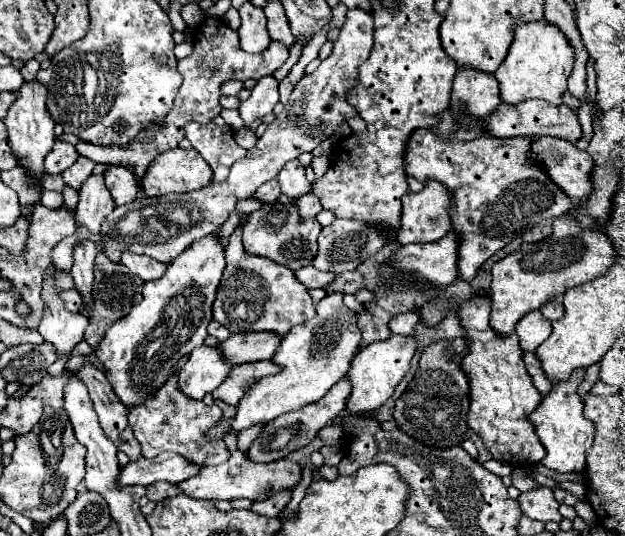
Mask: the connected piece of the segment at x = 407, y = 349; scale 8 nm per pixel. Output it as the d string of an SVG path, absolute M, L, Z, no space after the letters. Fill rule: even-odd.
M392 335L386 341L376 341L374 345L368 345L366 349L358 351L346 373L346 379L350 379L352 385L352 393L346 399L346 411L360 415L360 413L372 413L378 407L382 407L392 397L400 379L408 373L414 351L416 351L416 339L400 335Z

